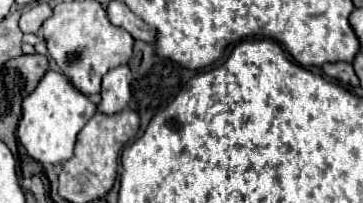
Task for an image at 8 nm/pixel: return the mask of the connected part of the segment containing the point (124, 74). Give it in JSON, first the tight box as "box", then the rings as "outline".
{"box":[98,66,130,114],"outline":[[[118,66],[112,68],[102,78],[102,102],[98,104],[98,112],[102,114],[116,114],[122,112],[130,102],[130,68]]]}

